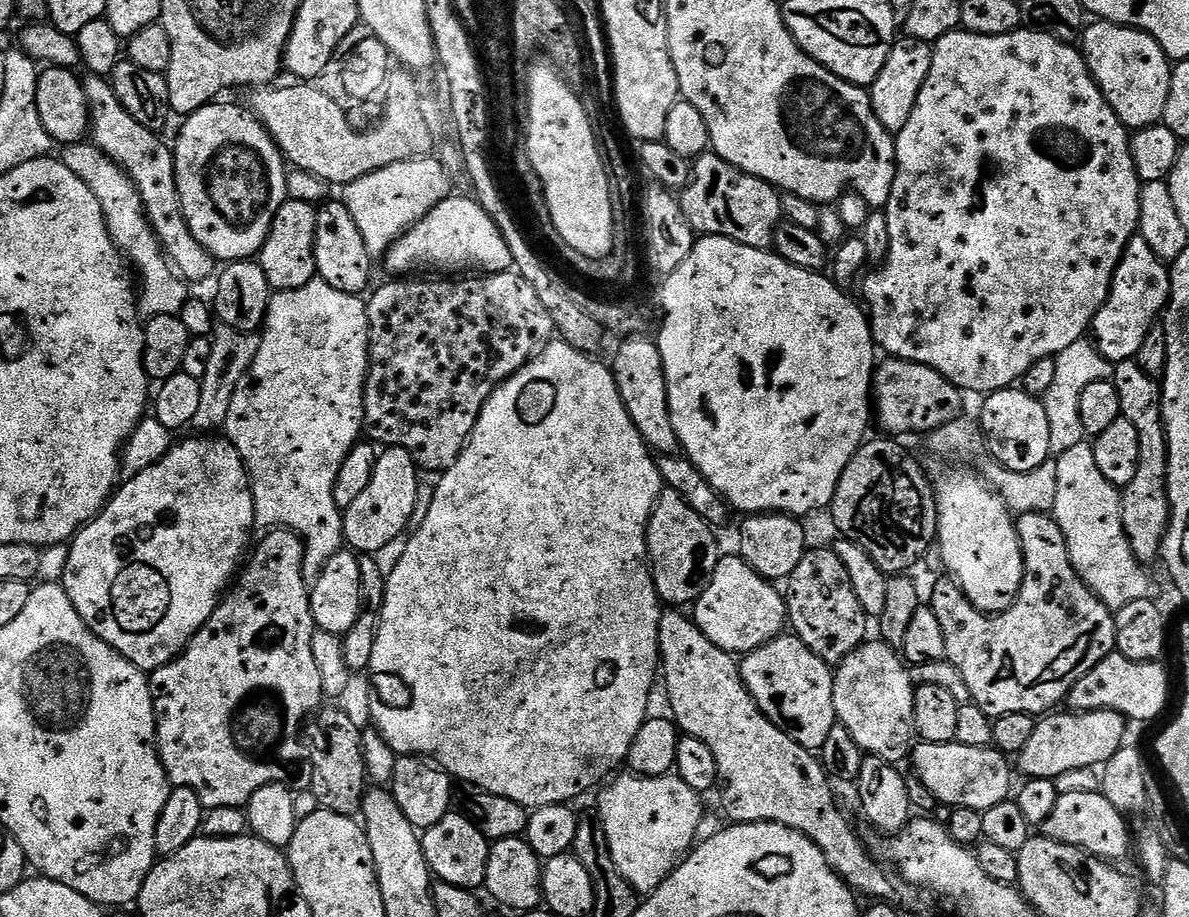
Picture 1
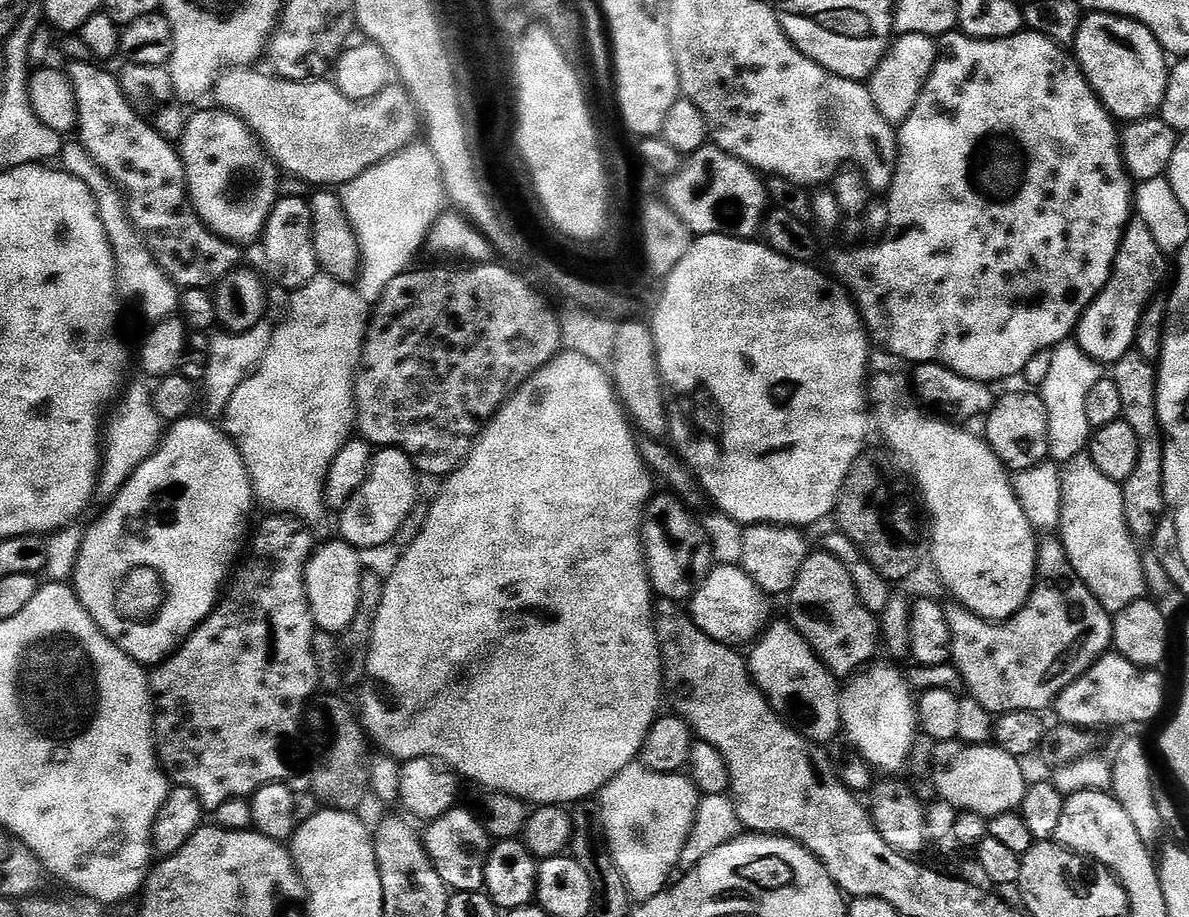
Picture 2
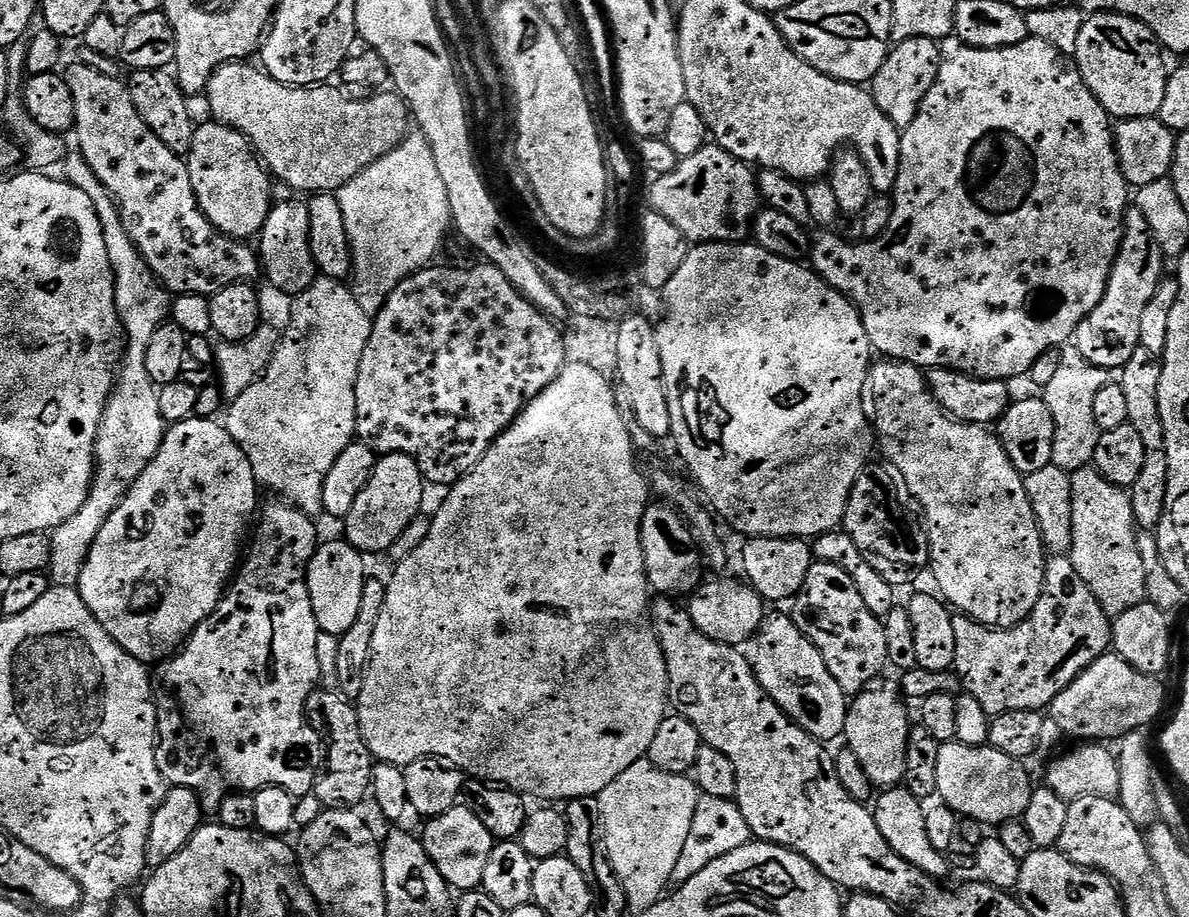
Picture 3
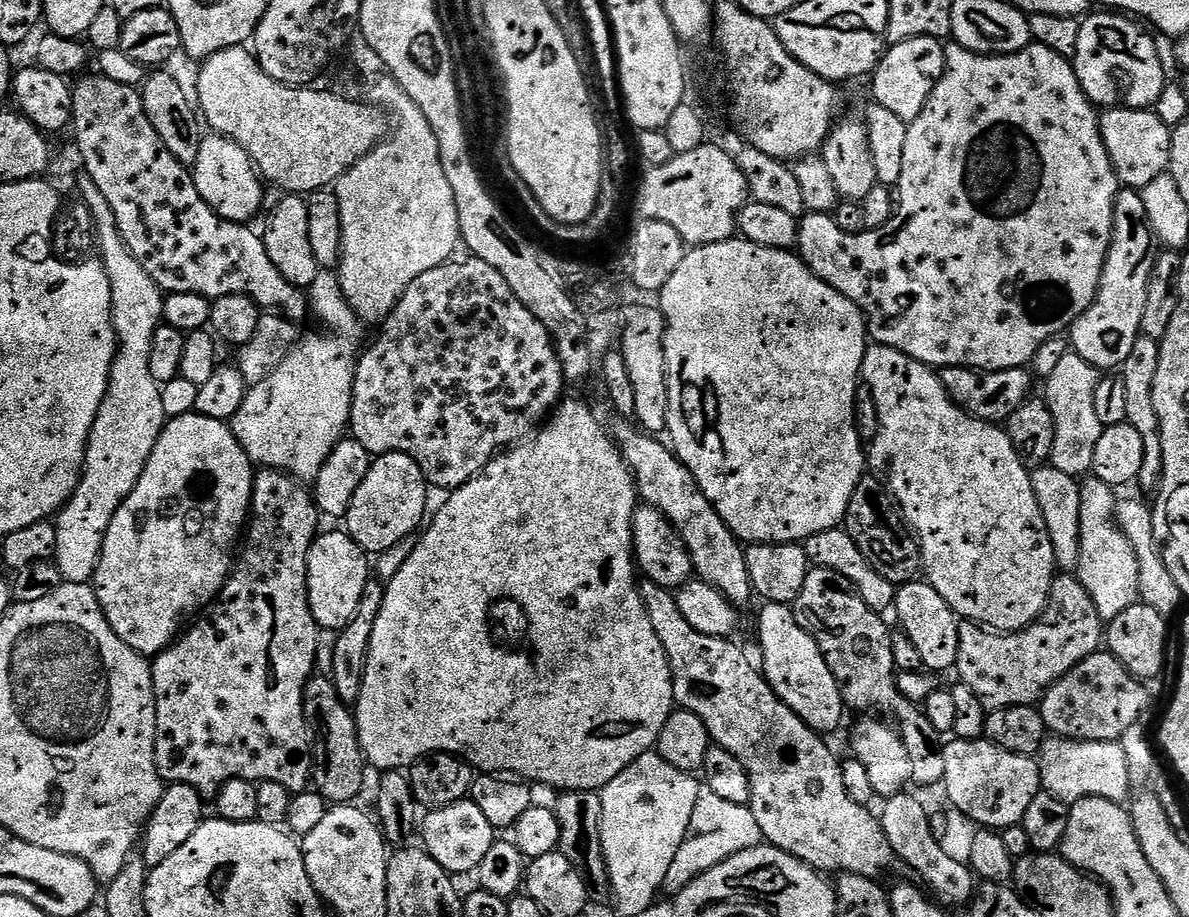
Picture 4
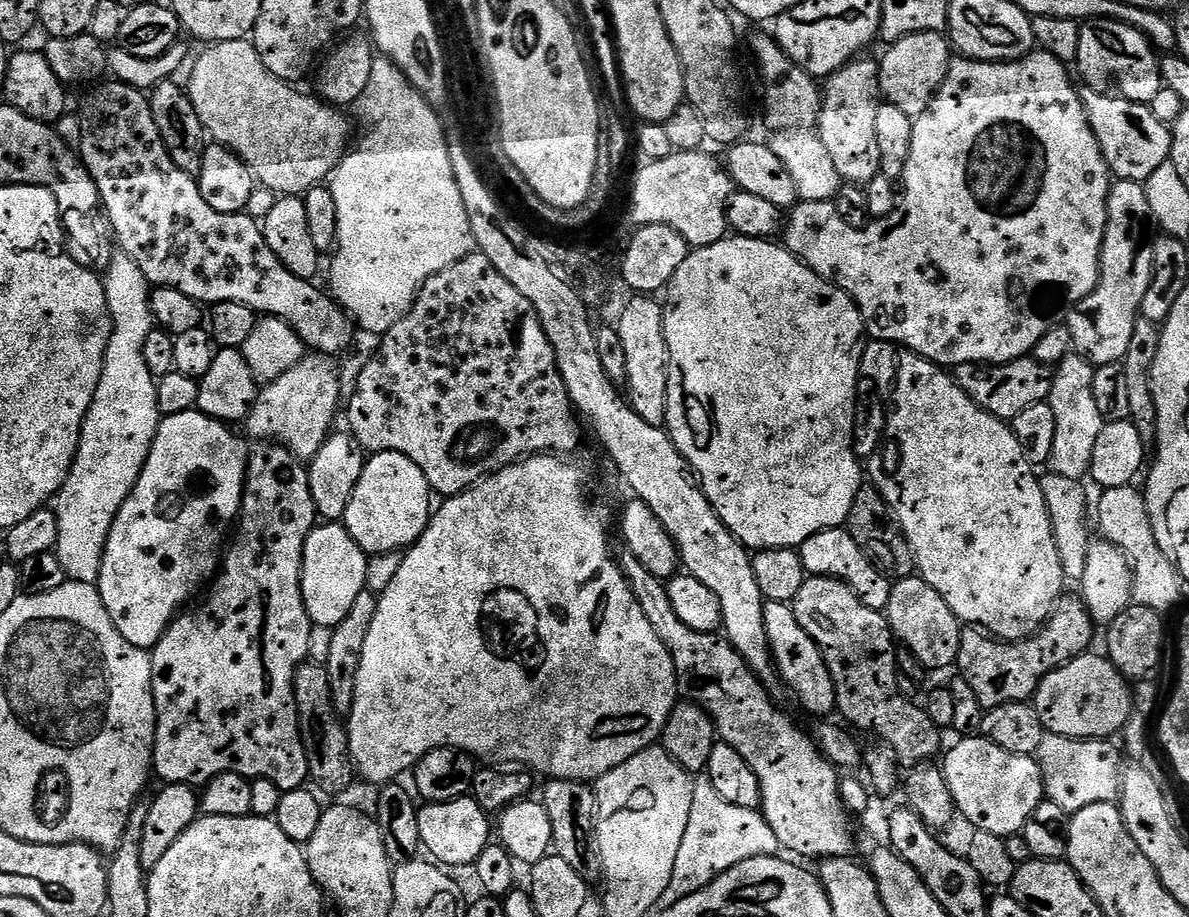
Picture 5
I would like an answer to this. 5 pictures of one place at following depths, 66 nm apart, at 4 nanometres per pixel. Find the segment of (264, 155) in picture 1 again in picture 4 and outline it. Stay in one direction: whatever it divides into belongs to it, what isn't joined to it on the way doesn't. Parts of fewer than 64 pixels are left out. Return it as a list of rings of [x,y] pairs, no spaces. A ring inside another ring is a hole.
[[[208,134],[200,141],[198,158],[191,165],[190,171],[198,186],[198,194],[224,220],[248,224],[260,212],[264,204],[265,181],[257,167],[253,164],[250,154],[236,140],[219,134]]]

